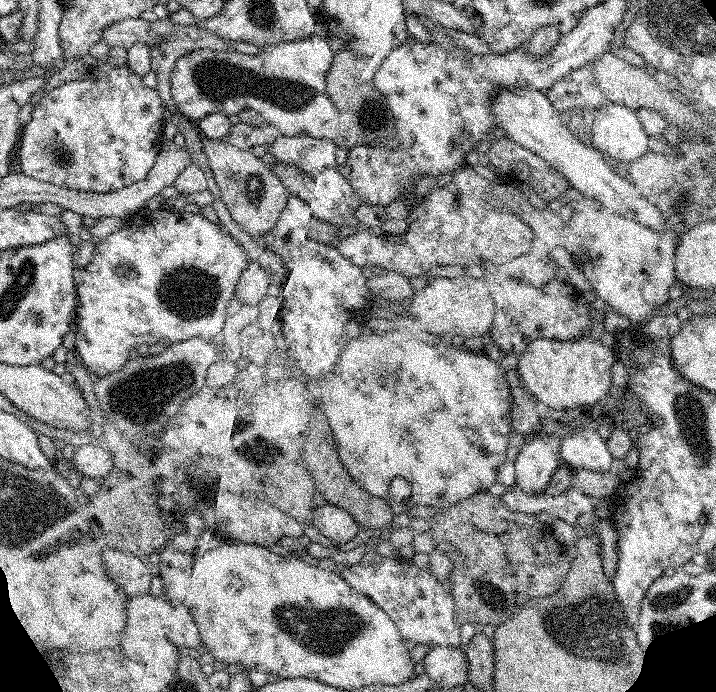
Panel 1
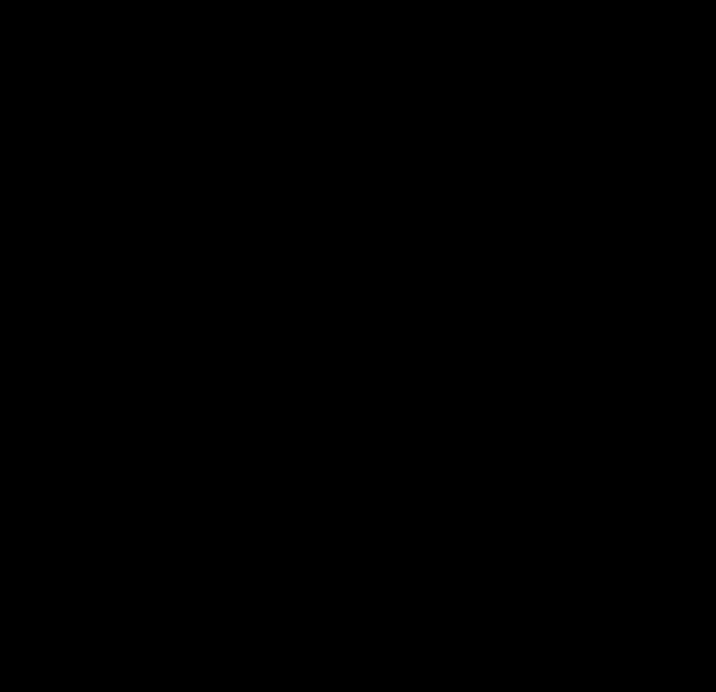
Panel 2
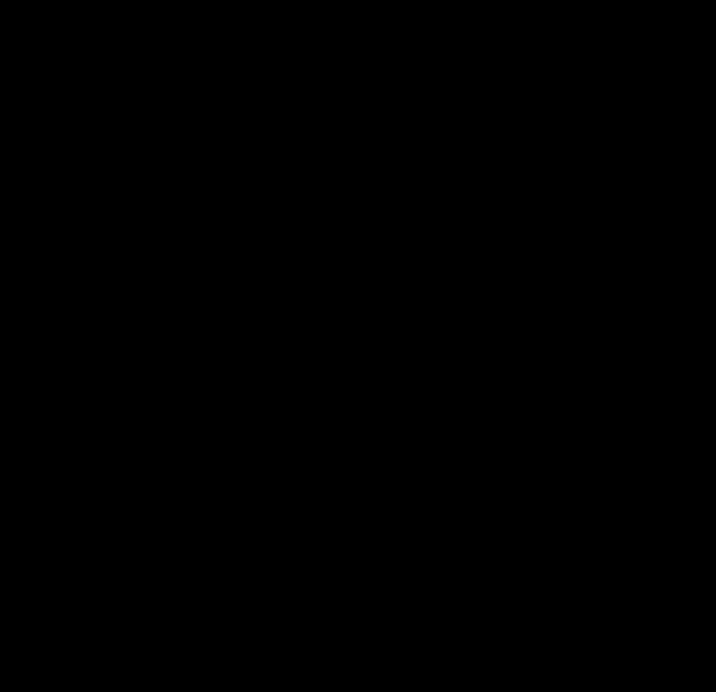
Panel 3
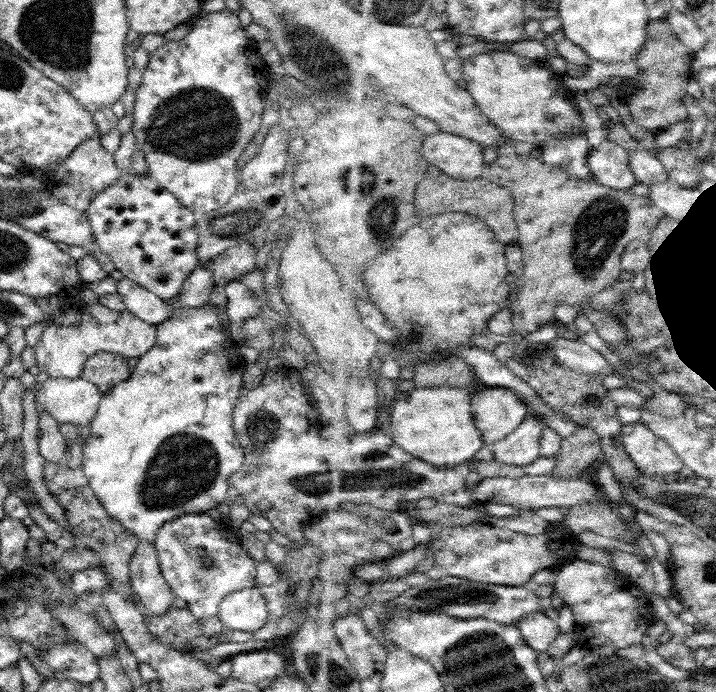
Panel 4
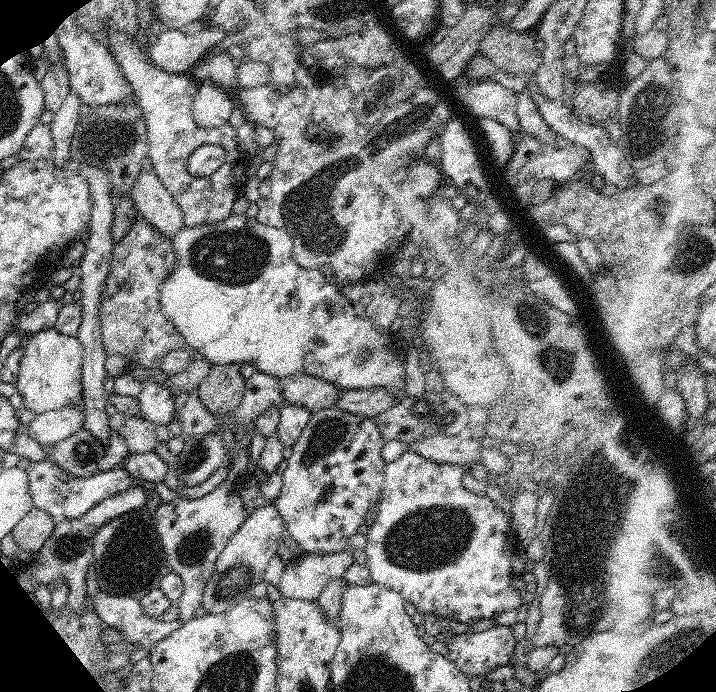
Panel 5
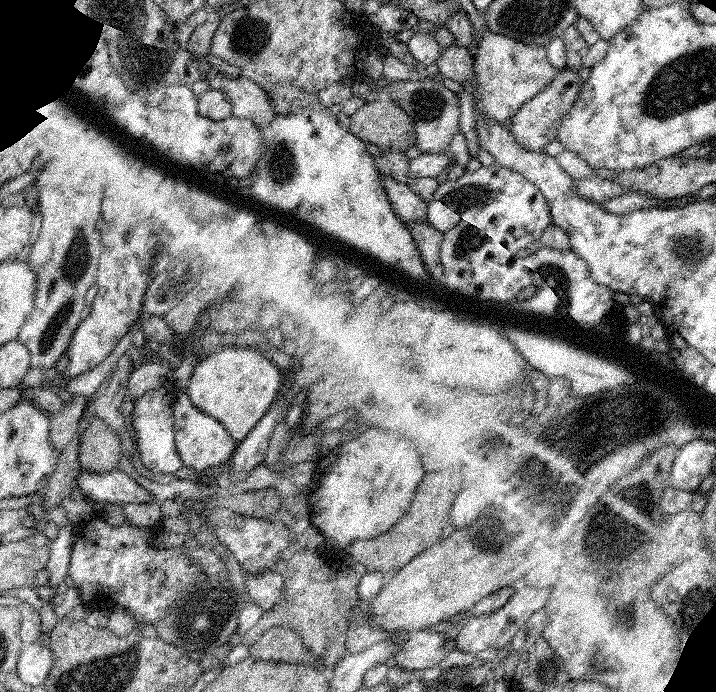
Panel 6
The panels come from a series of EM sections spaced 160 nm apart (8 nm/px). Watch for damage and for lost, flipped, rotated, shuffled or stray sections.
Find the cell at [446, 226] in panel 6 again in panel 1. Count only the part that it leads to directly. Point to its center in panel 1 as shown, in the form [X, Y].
[324, 191]

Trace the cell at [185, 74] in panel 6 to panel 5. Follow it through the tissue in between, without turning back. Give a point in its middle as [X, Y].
[111, 137]

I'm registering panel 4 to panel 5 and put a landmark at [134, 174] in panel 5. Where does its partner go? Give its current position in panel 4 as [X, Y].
[141, 590]

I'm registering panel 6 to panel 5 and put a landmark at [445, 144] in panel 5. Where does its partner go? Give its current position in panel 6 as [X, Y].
[224, 350]

